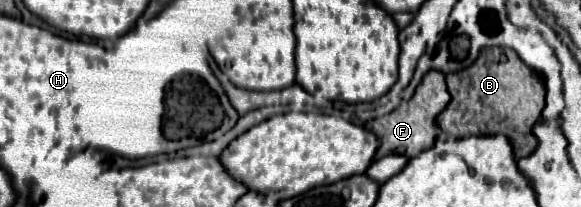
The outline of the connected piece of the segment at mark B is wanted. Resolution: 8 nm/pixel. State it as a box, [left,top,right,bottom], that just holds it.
[438,46,544,160]

